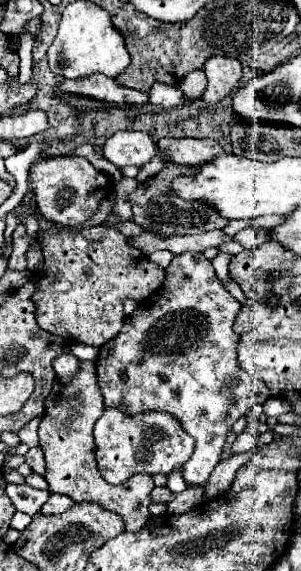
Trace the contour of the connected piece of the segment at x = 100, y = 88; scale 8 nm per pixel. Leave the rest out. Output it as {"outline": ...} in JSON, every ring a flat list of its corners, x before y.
{"outline":[[93,74,81,80,66,79,57,85,62,91,77,96,89,96,93,100,113,102,122,105,144,105,149,102,149,96,131,88,119,88,113,78,107,78,103,74]]}

